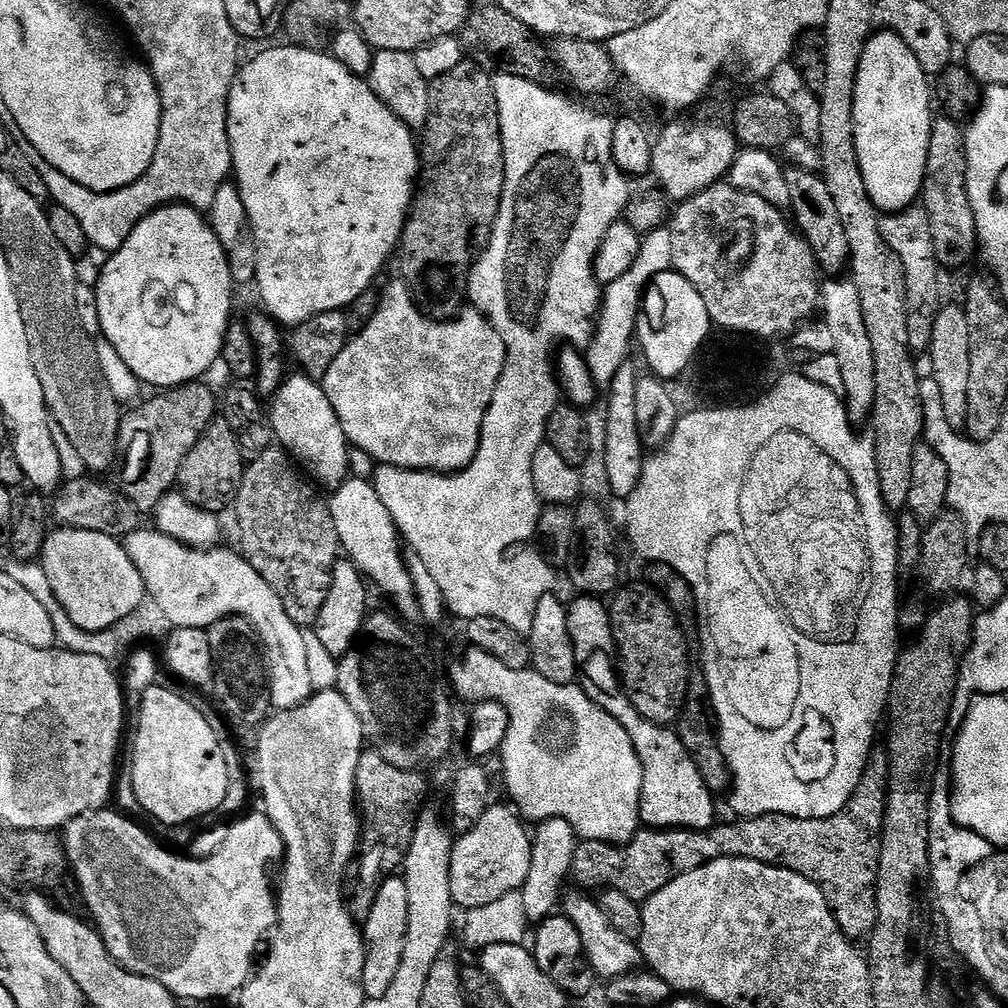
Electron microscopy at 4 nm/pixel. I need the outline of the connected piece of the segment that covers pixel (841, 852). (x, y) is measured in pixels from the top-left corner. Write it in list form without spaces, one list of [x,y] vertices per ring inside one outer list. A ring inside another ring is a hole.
[[[876,750],[871,754],[860,786],[847,808],[837,811],[837,816],[829,815],[823,820],[803,820],[789,816],[757,816],[744,818],[740,824],[717,823],[707,832],[689,832],[687,830],[641,830],[636,833],[627,846],[606,844],[597,840],[580,840],[576,845],[571,879],[581,884],[584,890],[615,890],[626,894],[626,898],[637,902],[648,900],[658,890],[662,890],[674,878],[682,874],[690,874],[690,870],[698,870],[718,858],[746,858],[757,860],[763,864],[773,864],[775,868],[788,868],[791,872],[802,874],[810,882],[814,882],[832,907],[834,918],[842,930],[842,934],[853,942],[863,941],[871,937],[876,925],[876,883],[880,873],[880,851],[884,837],[884,809],[888,790],[888,753]]]

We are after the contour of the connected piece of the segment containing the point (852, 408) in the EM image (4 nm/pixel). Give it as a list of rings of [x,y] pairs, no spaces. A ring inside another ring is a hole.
[[[832,278],[823,285],[822,320],[826,326],[830,326],[831,336],[834,337],[834,355],[838,358],[842,379],[846,382],[843,399],[846,401],[848,416],[853,425],[860,426],[863,420],[867,421],[871,417],[872,407],[875,405],[874,349],[870,347],[866,318],[862,318],[862,298],[851,279]]]

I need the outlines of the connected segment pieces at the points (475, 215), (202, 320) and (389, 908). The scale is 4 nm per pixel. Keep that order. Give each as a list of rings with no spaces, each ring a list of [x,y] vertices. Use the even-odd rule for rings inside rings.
[[[462,63],[450,70],[450,74],[431,81],[428,93],[430,106],[424,140],[422,136],[422,171],[404,233],[400,236],[398,260],[400,256],[403,283],[408,285],[424,315],[434,320],[453,320],[460,314],[468,294],[468,274],[478,253],[488,247],[492,227],[500,213],[506,178],[504,147],[500,137],[498,102],[489,72],[477,64]]]
[[[165,204],[163,208],[154,210],[126,238],[126,242],[118,251],[111,253],[104,264],[104,269],[100,272],[100,281],[94,284],[98,302],[98,318],[101,320],[101,330],[103,339],[118,350],[122,357],[122,362],[130,366],[130,370],[140,380],[141,385],[148,386],[153,384],[156,390],[171,390],[179,388],[182,384],[190,384],[201,379],[200,376],[212,363],[221,359],[220,351],[224,345],[224,335],[228,332],[228,325],[233,319],[232,316],[232,291],[234,285],[232,275],[230,274],[230,264],[226,262],[226,254],[229,249],[214,234],[211,223],[206,219],[205,213],[198,212],[196,209],[189,207],[188,204]]]
[[[403,878],[386,881],[380,887],[374,910],[370,910],[370,918],[362,924],[368,950],[364,967],[364,994],[367,999],[382,998],[382,994],[390,990],[390,982],[394,982],[394,974],[398,974],[398,966],[402,966],[402,952],[406,946],[406,928],[409,922],[410,901],[406,895],[406,882]]]

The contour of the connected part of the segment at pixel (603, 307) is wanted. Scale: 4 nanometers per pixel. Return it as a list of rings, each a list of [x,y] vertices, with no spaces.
[[[667,227],[647,233],[640,242],[638,262],[634,262],[634,266],[622,278],[618,278],[618,282],[609,284],[603,289],[596,334],[586,350],[588,368],[597,385],[610,385],[619,370],[621,361],[629,355],[627,352],[634,348],[636,321],[640,319],[640,306],[644,293],[648,291],[649,284],[658,274],[672,268],[673,250],[672,234]]]

